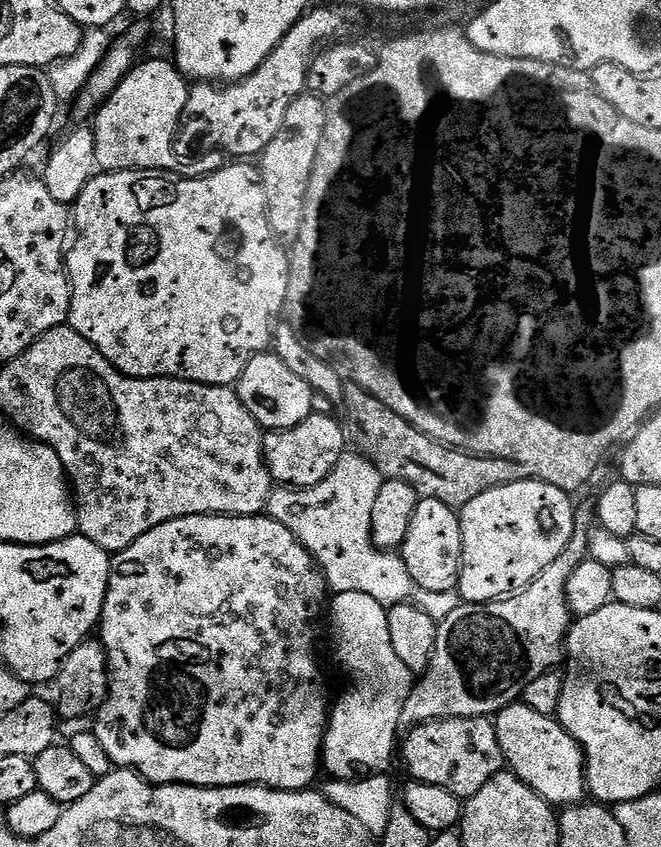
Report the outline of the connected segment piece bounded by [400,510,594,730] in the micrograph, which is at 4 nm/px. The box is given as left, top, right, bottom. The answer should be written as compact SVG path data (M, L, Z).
M577 511L576 529L566 546L566 550L562 550L562 554L558 554L558 558L554 562L550 562L550 566L546 566L546 570L542 570L542 574L538 574L538 578L529 588L524 589L523 592L517 592L514 596L506 596L502 600L491 600L488 604L465 604L461 602L448 617L439 621L436 629L436 649L432 655L432 661L428 663L428 669L413 683L410 698L406 698L406 706L402 710L400 722L405 729L411 730L419 724L429 724L432 720L453 720L454 718L474 718L475 716L495 717L496 713L502 711L506 706L517 703L523 697L526 686L530 686L530 682L534 682L534 678L538 678L542 673L555 669L557 666L565 663L566 641L574 623L572 611L569 610L568 603L566 602L566 584L570 576L574 574L577 566L584 560L589 559L590 533L593 531L593 528L593 513L591 511Z

